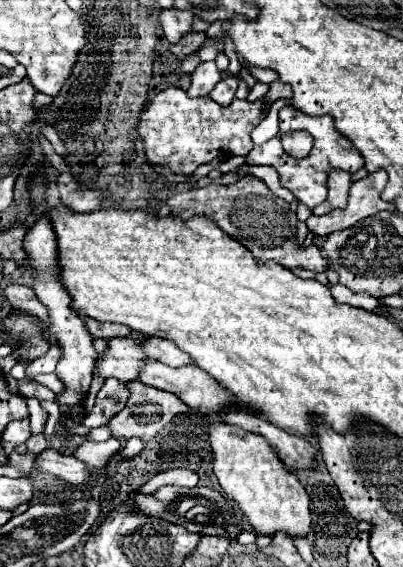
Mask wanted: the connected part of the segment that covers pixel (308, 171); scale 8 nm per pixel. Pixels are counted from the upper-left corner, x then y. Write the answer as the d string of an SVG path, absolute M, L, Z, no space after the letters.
M287 103L279 111L279 131L287 133L287 131L295 131L295 129L309 131L315 139L313 149L305 159L295 159L295 157L287 155L281 147L281 137L275 135L267 143L263 143L259 147L253 147L253 151L247 155L247 165L271 165L279 173L281 185L285 189L289 189L297 197L297 201L301 201L309 209L313 209L315 205L319 205L327 199L327 175L329 175L329 171L341 169L341 171L347 171L347 173L355 173L363 167L363 157L359 155L359 151L355 151L353 143L347 137L337 133L331 115L311 117L311 115L305 115L297 109L293 109L293 105Z

